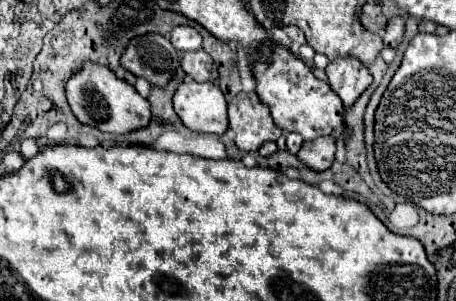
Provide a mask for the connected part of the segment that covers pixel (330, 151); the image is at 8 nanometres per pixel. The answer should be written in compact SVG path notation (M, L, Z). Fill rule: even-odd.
M314 138L302 144L302 148L298 150L298 158L302 164L306 164L310 170L322 172L328 170L334 162L334 152L336 152L336 142L334 138Z

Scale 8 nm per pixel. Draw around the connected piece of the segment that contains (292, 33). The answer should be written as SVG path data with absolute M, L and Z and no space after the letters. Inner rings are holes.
M286 26L284 32L288 34L290 42L292 42L292 48L298 48L302 44L306 44L306 38L304 38L304 32L300 32L296 26Z

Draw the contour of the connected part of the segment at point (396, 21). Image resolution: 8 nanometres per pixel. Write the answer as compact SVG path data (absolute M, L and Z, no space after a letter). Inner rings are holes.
M398 16L390 18L384 32L384 44L390 48L398 48L398 44L402 42L402 36L404 36L404 20Z

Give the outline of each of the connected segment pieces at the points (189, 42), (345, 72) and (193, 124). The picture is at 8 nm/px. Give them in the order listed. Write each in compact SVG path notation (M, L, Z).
M176 26L170 34L170 42L174 44L176 50L182 50L182 52L202 48L202 36L192 26Z
M336 58L326 66L330 88L342 98L344 108L350 108L356 98L372 84L372 74L358 58Z
M184 80L176 94L174 94L174 110L184 122L186 128L202 134L224 134L228 130L228 114L226 114L226 100L222 90L214 82L198 84L194 80Z

